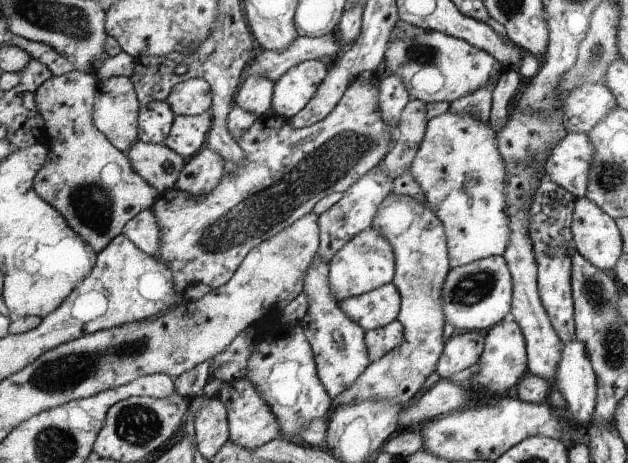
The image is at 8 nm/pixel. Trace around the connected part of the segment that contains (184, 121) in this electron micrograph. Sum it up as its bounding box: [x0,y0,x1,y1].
[165,110,212,158]

